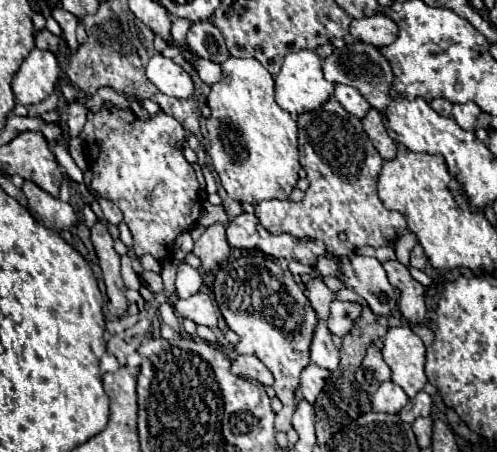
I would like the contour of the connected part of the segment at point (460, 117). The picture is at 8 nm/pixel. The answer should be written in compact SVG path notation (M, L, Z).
M454 103L454 121L462 129L474 129L478 115L480 115L480 107L476 103Z

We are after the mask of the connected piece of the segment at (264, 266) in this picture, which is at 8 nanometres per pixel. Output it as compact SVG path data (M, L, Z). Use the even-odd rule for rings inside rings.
M264 255L226 259L216 271L214 297L228 327L240 335L236 351L258 357L272 371L272 387L276 389L276 397L282 401L282 411L276 415L274 427L276 431L288 431L292 427L290 417L296 407L294 391L298 387L298 375L310 363L310 341L318 321L314 309L292 275L286 275L274 259ZM296 317L298 329L284 329L290 327L286 321Z

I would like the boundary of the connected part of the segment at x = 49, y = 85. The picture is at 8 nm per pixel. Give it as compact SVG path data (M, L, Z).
M32 49L12 79L12 91L18 103L34 105L44 101L58 81L60 65L52 51Z

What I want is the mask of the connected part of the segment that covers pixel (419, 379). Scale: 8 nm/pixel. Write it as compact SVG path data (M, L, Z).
M394 327L384 337L382 357L392 369L392 381L412 399L426 385L426 347L410 327Z

